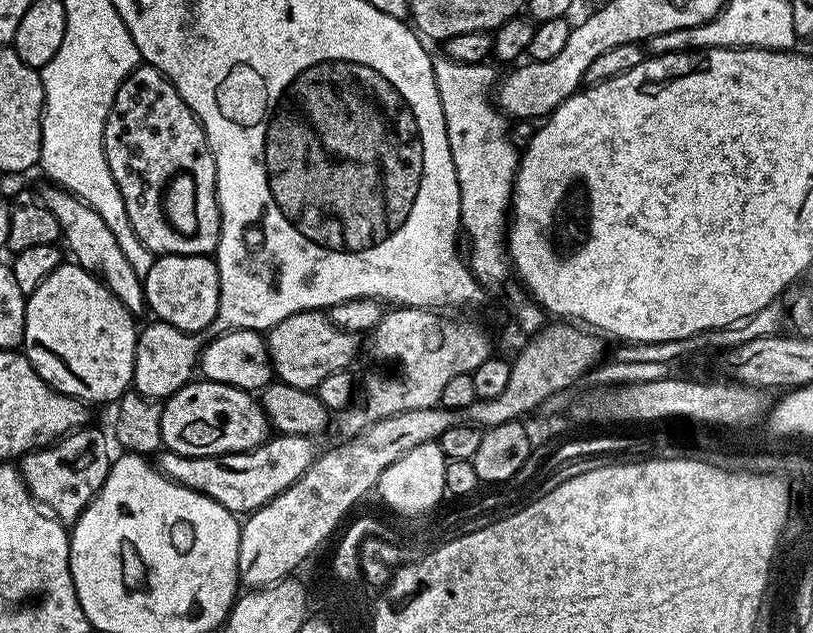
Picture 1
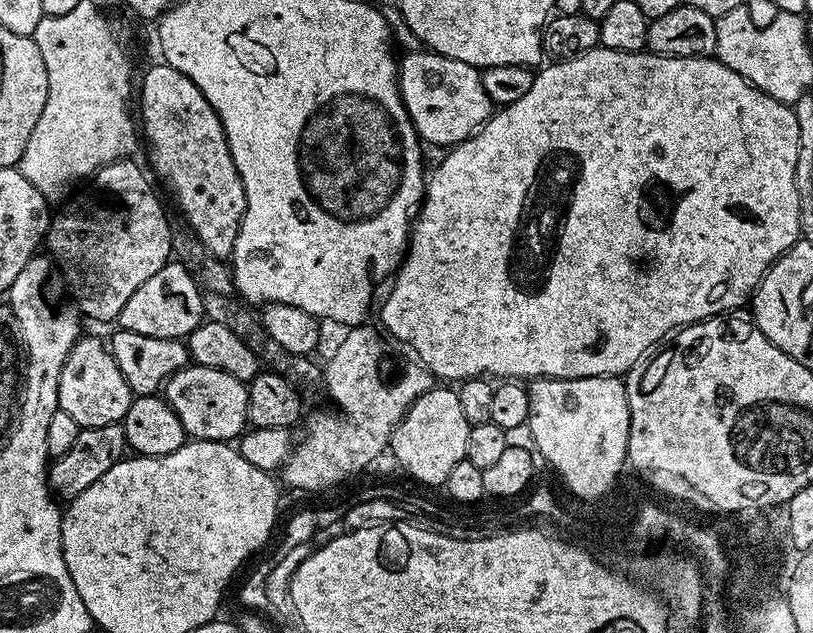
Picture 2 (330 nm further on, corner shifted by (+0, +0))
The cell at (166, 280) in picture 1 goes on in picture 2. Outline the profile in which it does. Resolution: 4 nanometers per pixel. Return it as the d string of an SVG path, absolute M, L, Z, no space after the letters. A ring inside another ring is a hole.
M178 262L164 264L153 276L122 306L118 317L119 327L134 330L134 334L146 334L146 338L170 338L184 340L192 331L204 323L206 317L202 294L194 278Z

